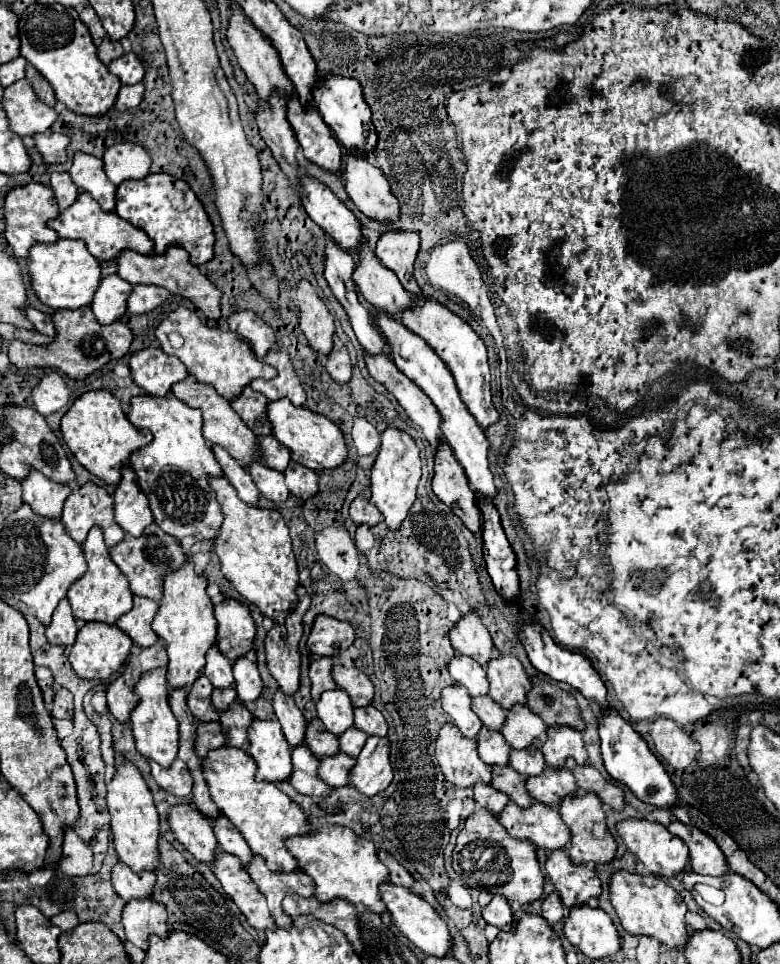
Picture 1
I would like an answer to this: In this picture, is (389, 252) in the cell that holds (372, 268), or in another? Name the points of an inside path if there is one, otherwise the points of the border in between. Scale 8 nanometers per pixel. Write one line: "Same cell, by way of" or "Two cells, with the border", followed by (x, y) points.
Two cells, with the border (374, 249), (377, 258), (390, 271), (396, 274), (402, 287), (408, 293), (411, 293), (412, 297)

